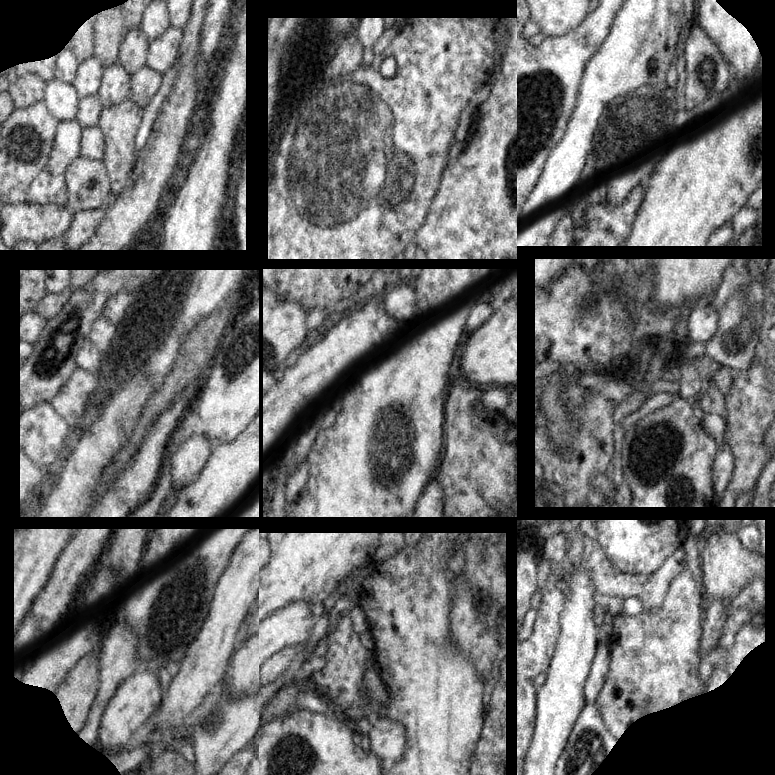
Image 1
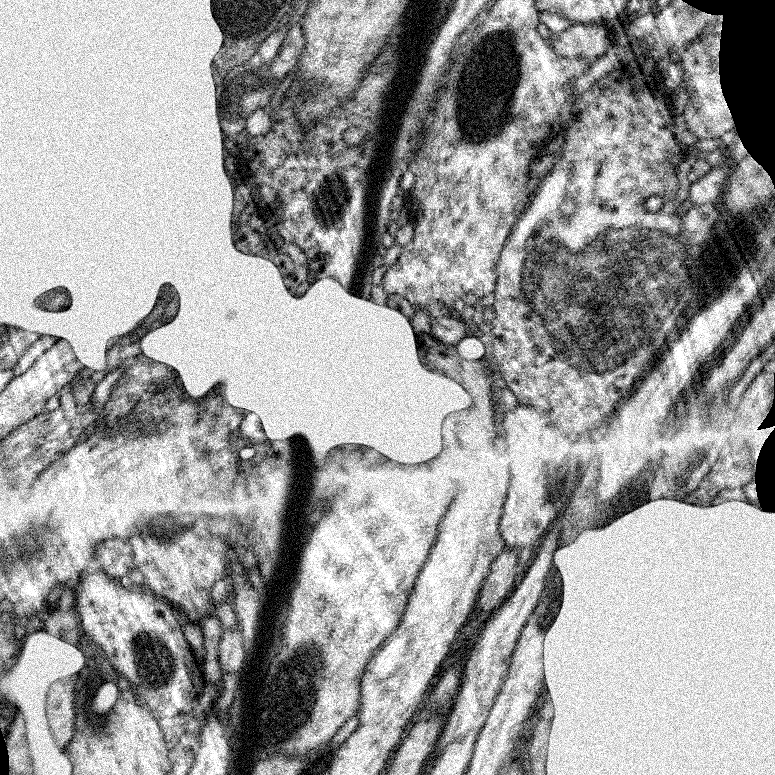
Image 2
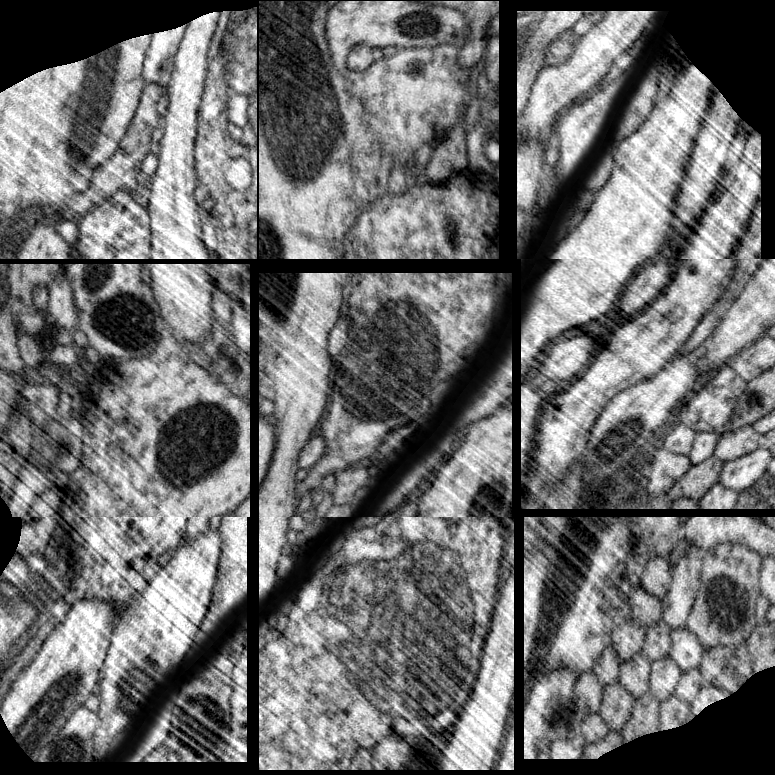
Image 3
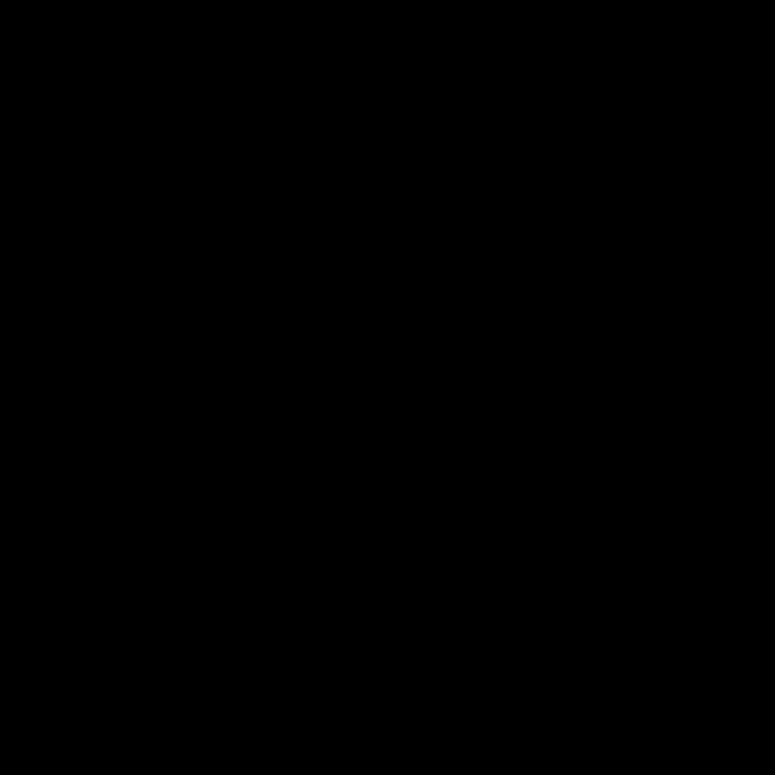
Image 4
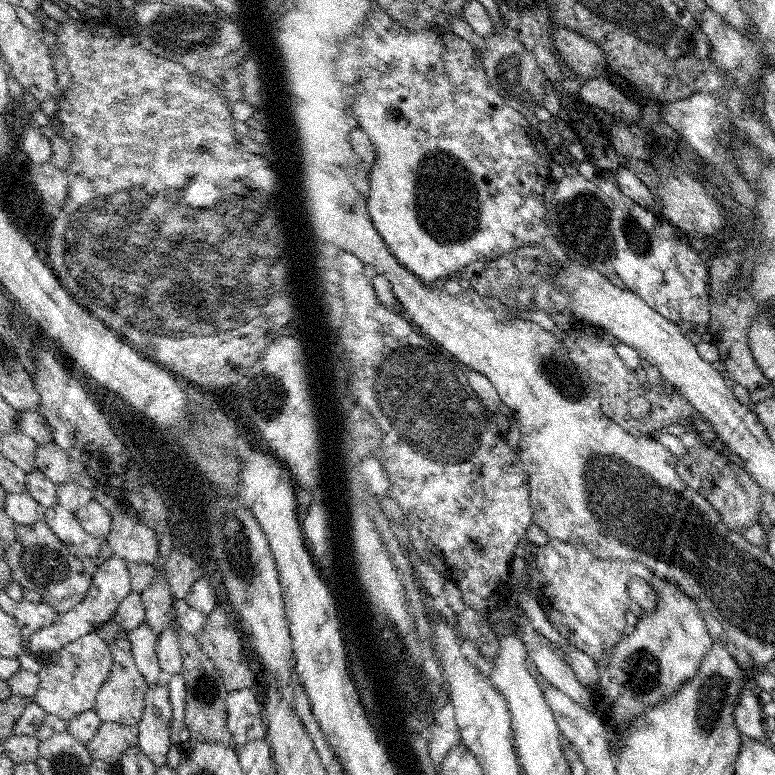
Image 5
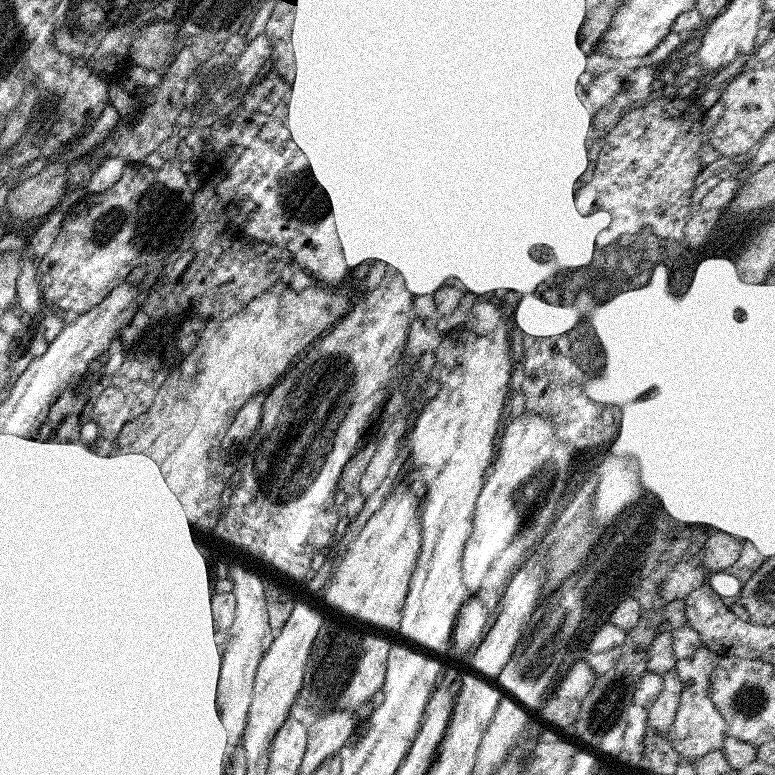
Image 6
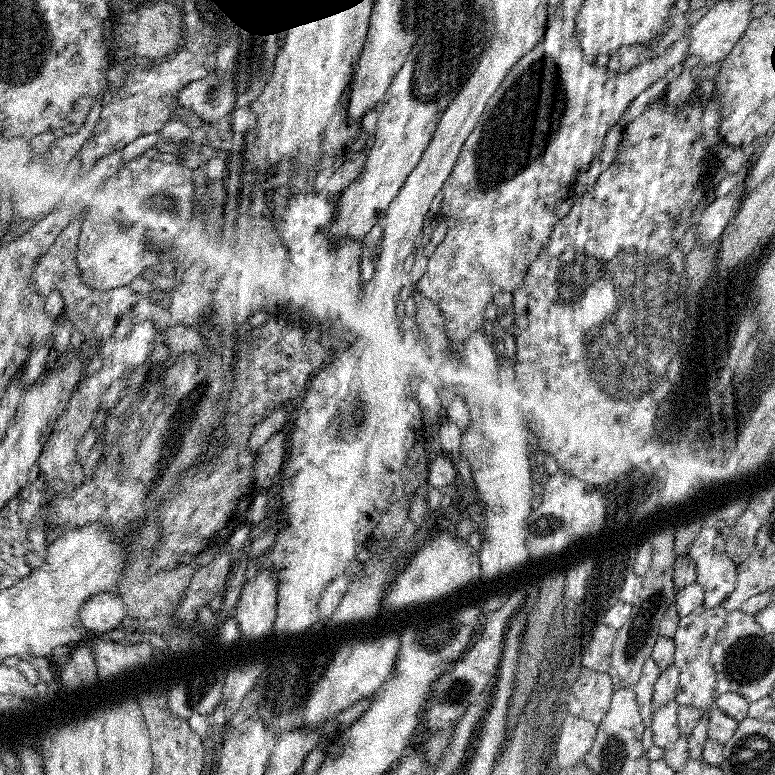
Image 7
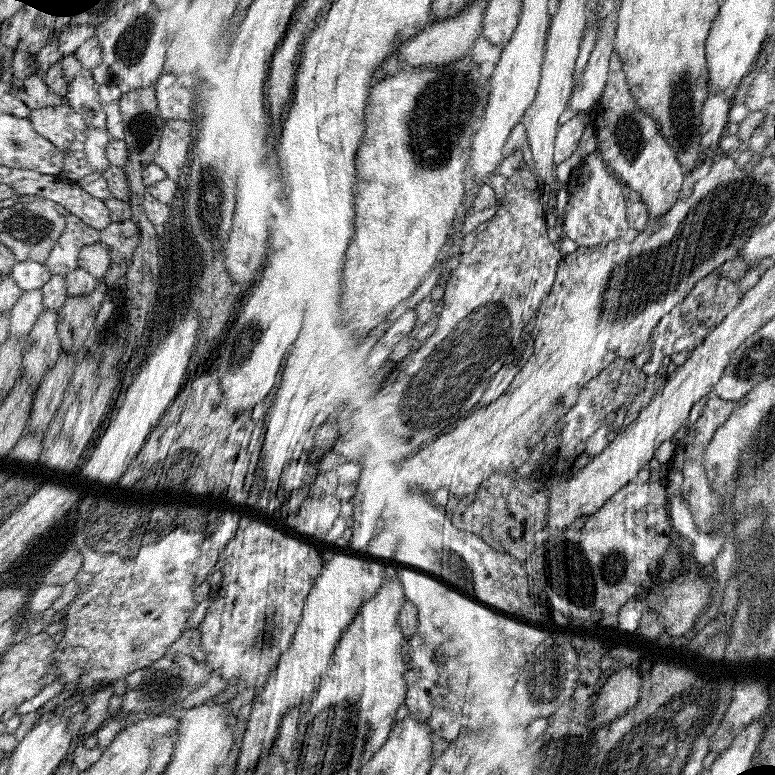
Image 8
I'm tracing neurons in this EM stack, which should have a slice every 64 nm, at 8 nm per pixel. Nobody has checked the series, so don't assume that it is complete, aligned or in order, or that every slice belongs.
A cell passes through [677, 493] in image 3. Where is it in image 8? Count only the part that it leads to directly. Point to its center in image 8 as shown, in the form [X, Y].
[118, 187]

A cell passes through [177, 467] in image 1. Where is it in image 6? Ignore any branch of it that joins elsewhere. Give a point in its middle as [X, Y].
[468, 631]

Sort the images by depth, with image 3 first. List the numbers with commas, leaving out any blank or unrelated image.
3, 5, 8, 6, 2, 1, 7

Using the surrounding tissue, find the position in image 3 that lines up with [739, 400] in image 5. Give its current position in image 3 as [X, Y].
[169, 99]

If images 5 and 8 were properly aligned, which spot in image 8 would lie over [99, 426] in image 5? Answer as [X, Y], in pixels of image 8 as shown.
[113, 372]

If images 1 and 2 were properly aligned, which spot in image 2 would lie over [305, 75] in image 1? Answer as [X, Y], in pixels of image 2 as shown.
[706, 277]

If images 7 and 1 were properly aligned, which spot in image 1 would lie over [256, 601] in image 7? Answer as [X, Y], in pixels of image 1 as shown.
[299, 615]

